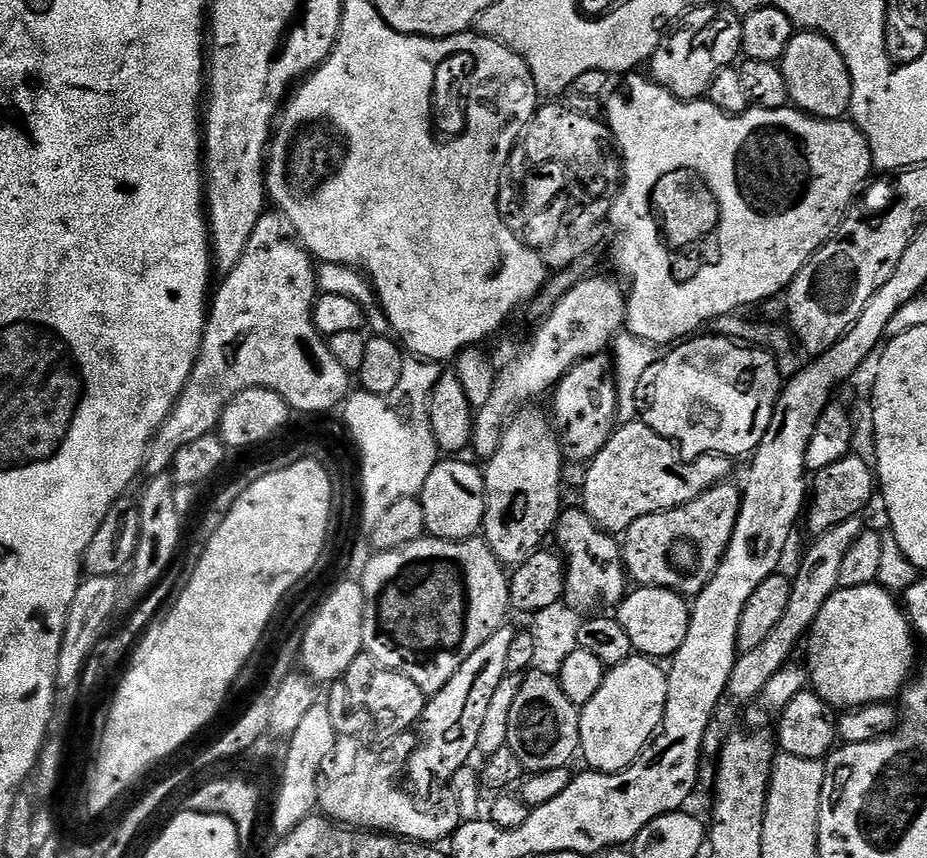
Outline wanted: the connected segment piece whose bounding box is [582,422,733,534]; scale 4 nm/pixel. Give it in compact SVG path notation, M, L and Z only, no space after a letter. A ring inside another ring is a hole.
M624 422L613 431L612 437L602 446L602 450L587 465L584 473L582 491L584 491L583 511L604 532L623 534L638 518L651 512L668 512L683 504L689 504L715 484L725 483L732 472L733 461L727 456L699 456L696 460L685 460L671 440L662 438L650 426L643 422Z

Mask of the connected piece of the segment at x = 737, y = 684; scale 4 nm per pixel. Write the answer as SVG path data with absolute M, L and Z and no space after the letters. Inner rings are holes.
M855 516L811 541L813 544L809 546L808 553L792 580L790 606L786 606L786 614L782 614L778 626L774 626L774 630L766 634L762 646L754 646L754 650L737 655L736 665L728 679L726 696L729 701L732 699L742 706L754 700L764 689L766 682L770 682L770 678L774 678L774 674L778 674L778 670L795 657L792 655L795 654L796 647L805 643L822 606L826 606L832 593L837 591L838 570L842 570L842 562L846 559L846 554L850 554L850 546L854 546L856 539L866 530L866 524L862 521L860 516Z

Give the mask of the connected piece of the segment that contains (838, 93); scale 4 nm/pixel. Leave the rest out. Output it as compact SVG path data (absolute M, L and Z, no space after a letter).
M817 32L795 33L780 65L795 107L817 119L836 120L847 115L852 102L852 79L836 44Z

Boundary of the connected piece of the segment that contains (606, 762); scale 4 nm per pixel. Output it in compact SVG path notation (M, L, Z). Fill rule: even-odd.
M633 654L626 662L609 669L605 673L602 686L590 702L580 711L580 749L582 758L597 772L614 773L628 768L637 760L645 748L657 735L664 720L666 698L669 696L667 671L660 668L651 657Z

